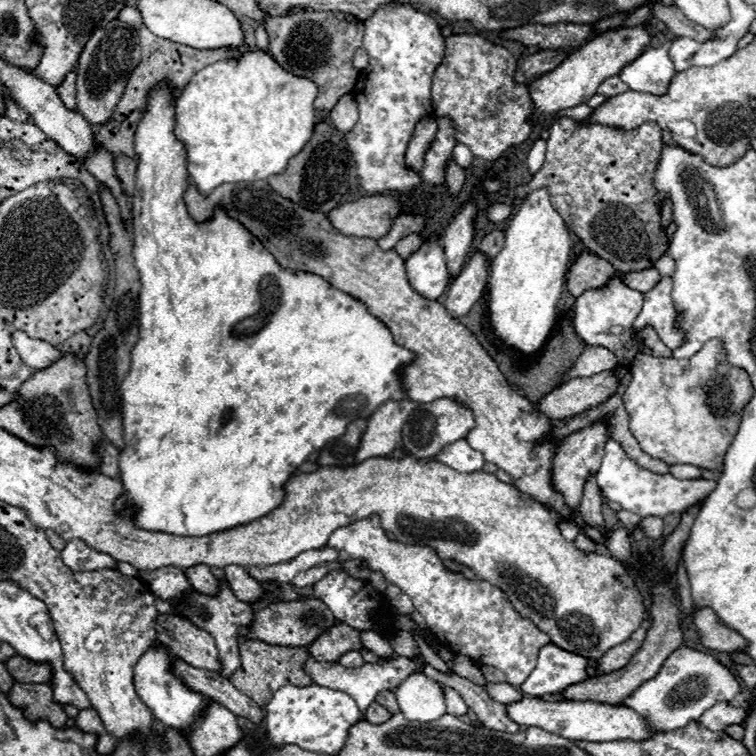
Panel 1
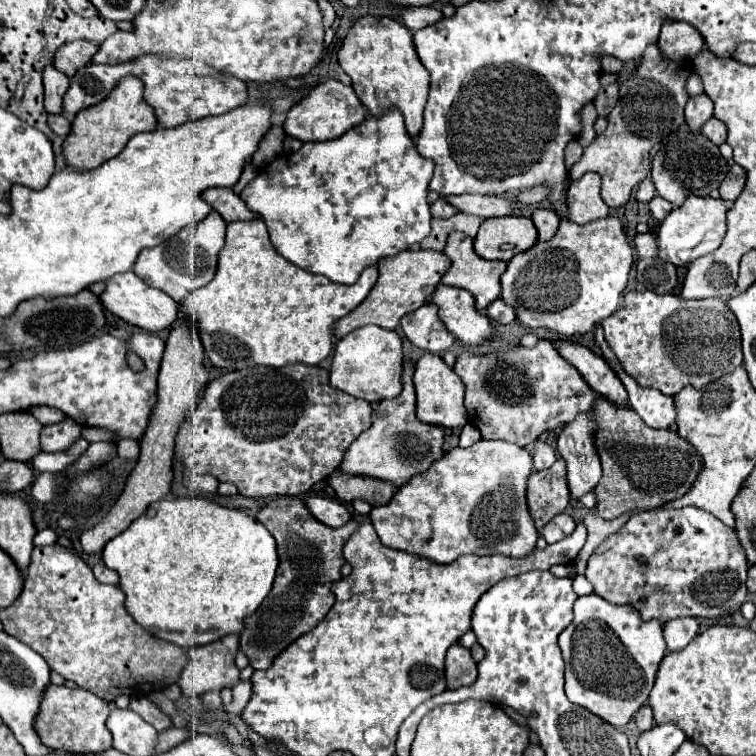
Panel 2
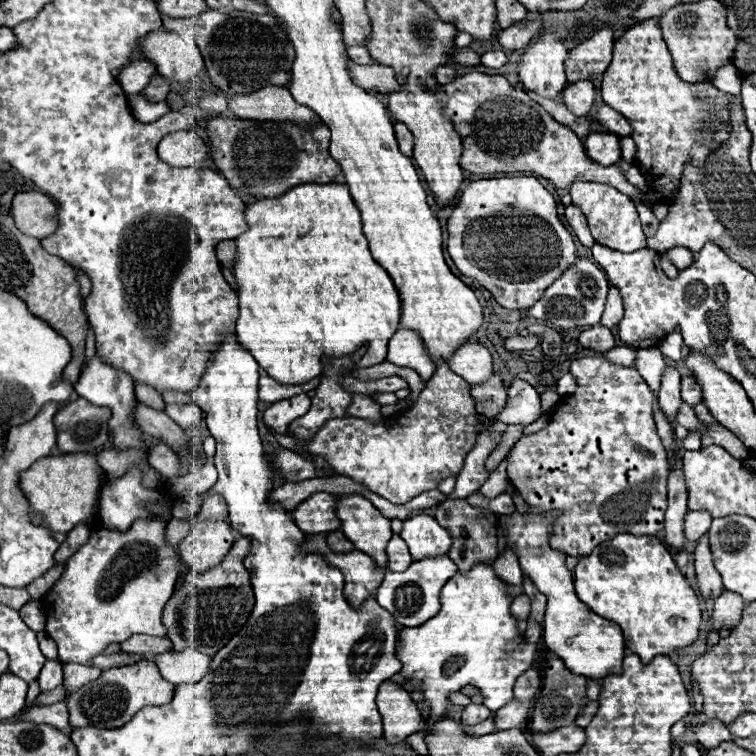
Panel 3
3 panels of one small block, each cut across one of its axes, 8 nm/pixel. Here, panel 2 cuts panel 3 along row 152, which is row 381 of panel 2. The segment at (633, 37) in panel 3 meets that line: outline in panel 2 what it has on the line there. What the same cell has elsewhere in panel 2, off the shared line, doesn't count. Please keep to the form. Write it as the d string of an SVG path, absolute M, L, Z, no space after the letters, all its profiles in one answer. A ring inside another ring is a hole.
M650 290L626 292L620 310L602 322L602 330L608 346L622 362L624 372L632 376L640 386L656 388L668 396L678 394L686 384L694 388L704 388L708 382L730 374L736 366L742 366L744 362L738 320L720 298L684 300L674 294L654 294Z

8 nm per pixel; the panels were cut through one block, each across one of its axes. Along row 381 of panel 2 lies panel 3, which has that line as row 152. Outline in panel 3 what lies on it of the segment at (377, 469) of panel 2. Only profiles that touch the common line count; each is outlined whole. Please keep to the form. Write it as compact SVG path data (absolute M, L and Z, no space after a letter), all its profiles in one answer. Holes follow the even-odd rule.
M396 122L394 124L394 130L396 130L396 138L398 138L398 144L400 144L402 154L412 156L412 148L414 148L414 136L412 136L412 132L402 122Z

